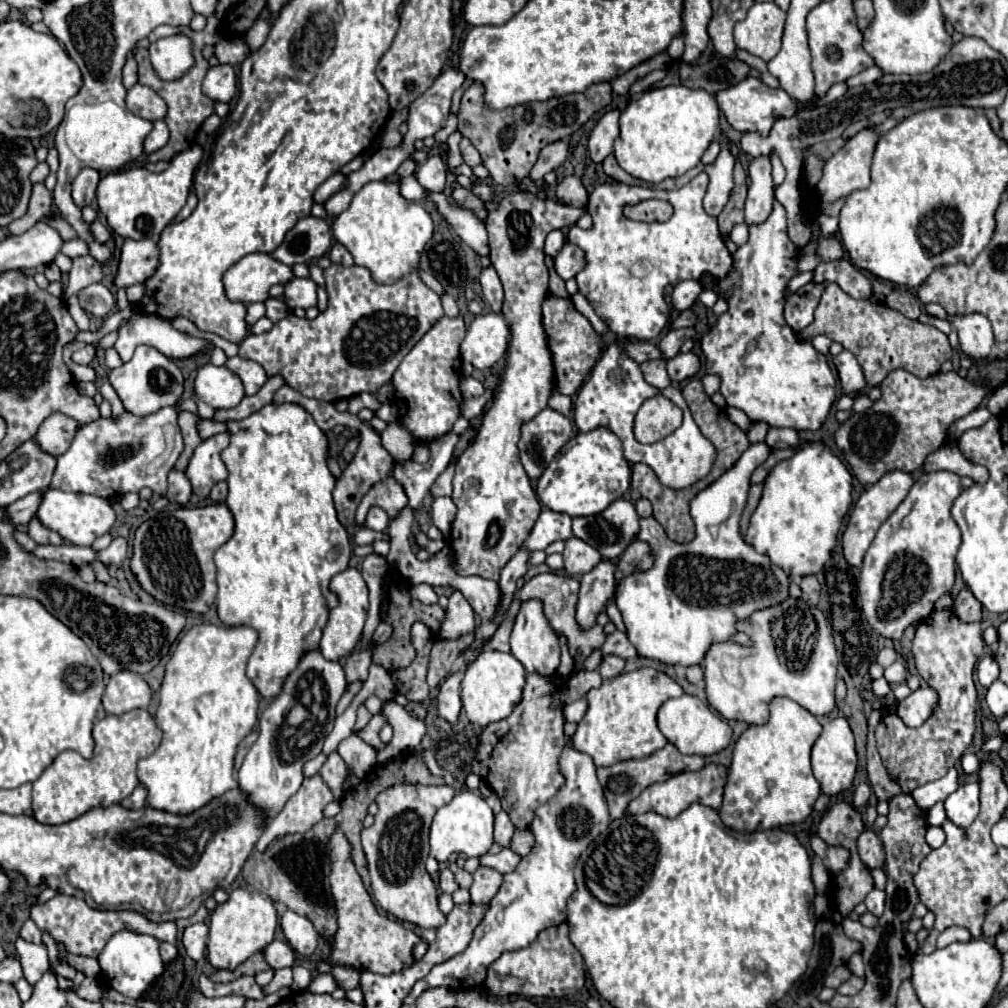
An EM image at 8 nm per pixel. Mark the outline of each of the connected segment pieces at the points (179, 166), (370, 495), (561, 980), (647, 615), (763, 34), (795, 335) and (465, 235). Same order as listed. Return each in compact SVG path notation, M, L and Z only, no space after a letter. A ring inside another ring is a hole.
M193 145L190 149L178 153L170 161L170 167L162 173L150 173L144 167L130 167L124 171L108 173L100 179L96 199L98 211L106 217L108 227L124 239L160 239L164 227L180 213L186 205L192 175L202 159L202 147Z
M394 475L386 477L384 481L378 481L370 487L370 491L362 497L362 503L358 506L355 515L355 523L365 520L370 507L376 505L388 513L390 519L398 517L398 513L408 505L408 497L404 493L404 487L394 479Z
M552 925L538 933L538 937L520 951L502 953L488 969L486 977L486 993L490 997L508 997L508 995L524 995L533 997L561 998L576 993L585 984L584 961L580 951L568 939L568 925Z
M752 443L734 467L700 491L696 505L700 503L702 509L696 507L694 541L686 545L672 543L654 517L640 519L638 537L646 537L652 545L656 563L650 571L638 571L620 581L616 605L622 613L626 635L642 657L688 667L702 663L706 649L714 641L734 639L748 645L750 639L734 629L736 621L748 617L754 609L776 605L788 597L788 575L778 567L770 577L770 559L756 553L742 537L738 541L738 521L746 505L750 475L768 459L768 455L770 447L766 443ZM714 525L718 525L716 539L710 533L710 527Z
M754 3L744 21L734 27L734 41L740 49L770 61L778 49L784 31L786 13L776 3Z
M774 201L774 211L762 225L750 227L750 239L734 253L734 267L734 273L720 285L730 309L720 315L718 323L700 341L706 373L720 377L720 393L726 403L742 409L752 421L766 421L770 427L792 427L796 431L818 429L834 403L836 379L830 373L827 358L784 319L788 283L798 275L798 247L786 233L786 211L778 201Z
M430 193L430 199L438 205L438 211L454 227L454 231L462 237L462 241L466 241L482 257L486 257L490 253L488 251L486 227L474 211L470 211L470 209L452 209L450 203L446 201L444 193Z

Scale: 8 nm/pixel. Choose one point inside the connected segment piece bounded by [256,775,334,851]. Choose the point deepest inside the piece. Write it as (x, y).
(306, 808)

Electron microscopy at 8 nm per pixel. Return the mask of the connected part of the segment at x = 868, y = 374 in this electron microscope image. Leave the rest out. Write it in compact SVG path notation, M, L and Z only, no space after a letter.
M836 283L826 285L826 291L822 293L820 305L816 309L814 323L800 333L802 337L826 335L832 341L838 341L850 353L854 353L868 385L880 385L884 377L896 369L906 369L912 375L926 379L938 373L940 365L952 357L948 337L936 327L912 321L902 313L890 309L886 303L854 299L848 293L844 293Z

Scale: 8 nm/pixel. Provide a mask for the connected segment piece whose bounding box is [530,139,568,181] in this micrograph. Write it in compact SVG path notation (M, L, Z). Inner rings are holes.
M558 139L558 141L546 145L546 147L540 151L540 155L538 155L536 165L532 167L530 177L532 177L534 181L542 181L542 177L544 177L548 171L558 169L558 167L566 161L566 157L568 157L568 141L566 141L566 139Z

